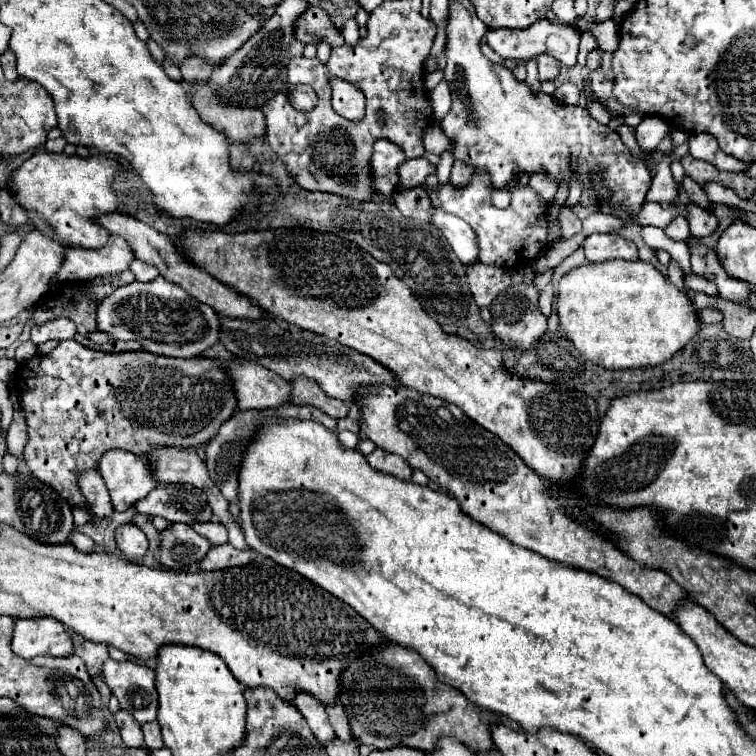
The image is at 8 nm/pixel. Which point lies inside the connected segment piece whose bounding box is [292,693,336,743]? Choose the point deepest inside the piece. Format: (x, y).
(312, 710)

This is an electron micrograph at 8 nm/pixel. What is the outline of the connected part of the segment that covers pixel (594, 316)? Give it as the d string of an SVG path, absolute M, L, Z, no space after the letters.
M644 261L588 263L558 283L558 317L574 347L606 369L654 367L668 361L698 333L698 309L684 289L674 287Z

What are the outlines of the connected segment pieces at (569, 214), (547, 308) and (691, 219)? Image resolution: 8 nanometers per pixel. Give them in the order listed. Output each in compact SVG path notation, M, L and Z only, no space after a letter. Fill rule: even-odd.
M566 203L562 207L562 213L558 215L558 221L560 221L560 237L564 239L570 239L578 231L582 231L582 221L576 217L576 213Z
M548 283L542 293L540 293L540 311L550 317L550 311L552 311L552 299L554 299L554 287Z
M688 205L688 223L690 223L690 233L694 237L706 237L706 235L712 235L716 229L718 229L718 219L708 213L706 209L700 209L696 205Z

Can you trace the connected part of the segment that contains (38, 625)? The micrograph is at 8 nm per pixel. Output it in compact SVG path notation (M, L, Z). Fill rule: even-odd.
M52 617L16 619L12 651L18 657L32 659L36 655L68 657L72 655L72 637L62 623Z

